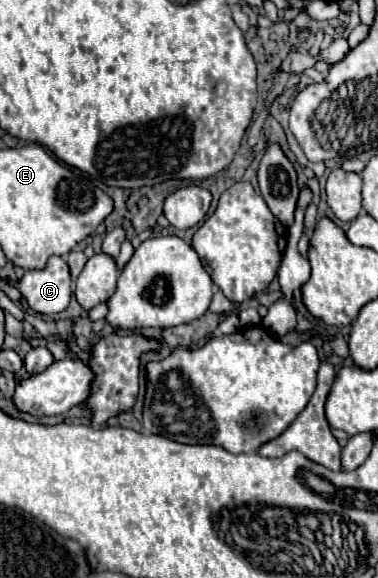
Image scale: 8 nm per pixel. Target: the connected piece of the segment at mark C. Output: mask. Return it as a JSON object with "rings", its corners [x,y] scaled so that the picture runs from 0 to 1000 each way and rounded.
{"rings":[[[132,443],[111,467],[69,467],[42,498],[85,536],[106,543],[153,543],[180,533],[190,512],[180,457],[159,443]]]}

